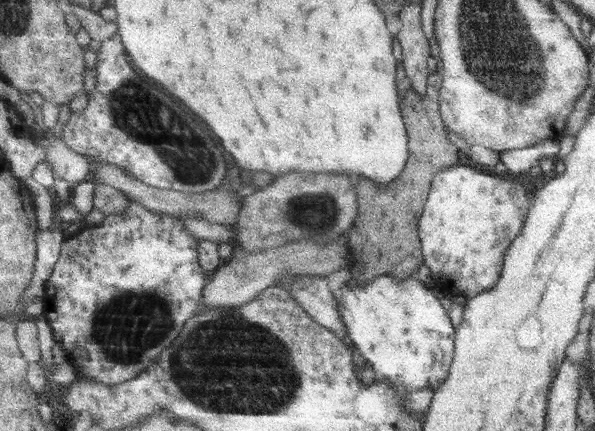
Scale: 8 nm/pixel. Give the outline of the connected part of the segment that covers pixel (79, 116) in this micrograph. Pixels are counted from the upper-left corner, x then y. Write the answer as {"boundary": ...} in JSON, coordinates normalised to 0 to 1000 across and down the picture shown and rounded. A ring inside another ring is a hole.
{"boundary":[[[197,77],[173,95],[165,118],[163,204],[150,213],[148,244],[136,260],[119,260],[113,288],[104,297],[104,325],[129,355],[146,364],[151,378],[148,415],[163,418],[163,371],[203,385],[230,415],[269,439],[303,441],[309,448],[343,448],[370,439],[378,418],[382,374],[375,346],[361,332],[358,313],[328,281],[328,262],[314,248],[294,248],[294,234],[271,206],[257,202],[240,183],[213,142],[205,86]]]}

